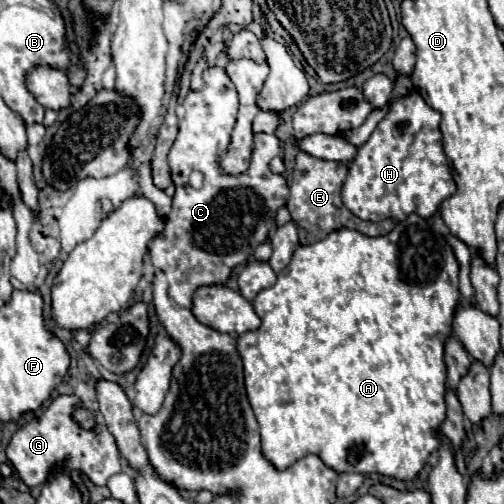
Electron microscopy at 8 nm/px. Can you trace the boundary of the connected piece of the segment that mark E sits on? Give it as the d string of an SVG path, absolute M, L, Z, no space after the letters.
M298 151L294 173L292 173L292 183L290 183L290 197L288 197L286 205L292 215L292 221L300 229L304 229L304 231L298 231L302 245L322 241L328 233L332 233L336 229L356 229L356 231L370 235L370 237L386 235L394 229L392 219L386 219L382 223L368 223L344 207L342 197L340 197L340 189L342 189L346 175L348 175L348 163L324 161L324 159L318 159L306 151Z

